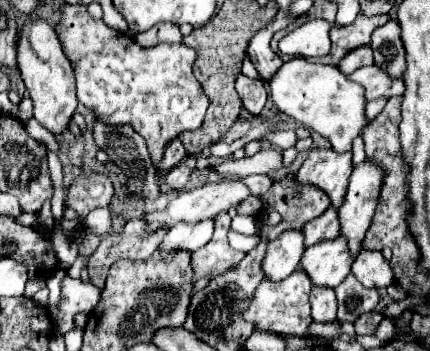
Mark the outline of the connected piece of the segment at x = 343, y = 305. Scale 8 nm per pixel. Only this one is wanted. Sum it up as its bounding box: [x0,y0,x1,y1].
[336,274,380,322]

